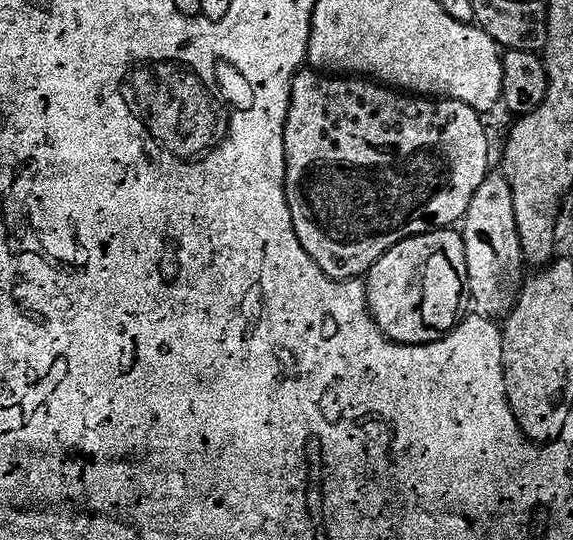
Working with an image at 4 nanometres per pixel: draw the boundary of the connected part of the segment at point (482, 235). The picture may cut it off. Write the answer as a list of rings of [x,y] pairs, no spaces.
[[[489,174],[482,186],[478,186],[462,221],[462,235],[468,267],[466,292],[470,300],[476,303],[475,311],[489,318],[507,317],[516,307],[516,299],[526,283],[526,261],[524,251],[520,249],[514,194],[505,176]]]

